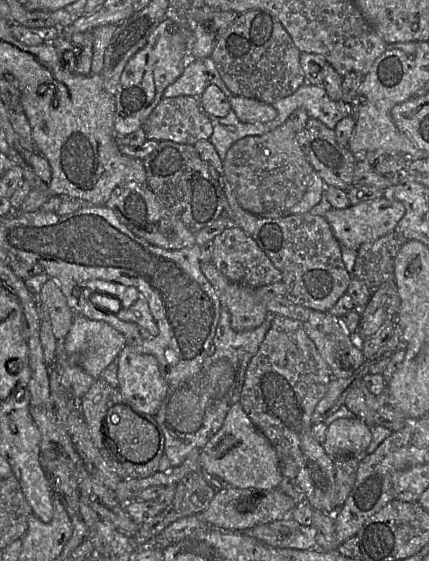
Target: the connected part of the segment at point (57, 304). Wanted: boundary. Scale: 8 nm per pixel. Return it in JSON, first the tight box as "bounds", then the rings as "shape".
{"bounds":[39,278,75,340],"shape":[[[51,278],[47,280],[39,296],[47,306],[53,335],[57,340],[65,339],[72,326],[75,313],[69,307],[57,281]]]}

